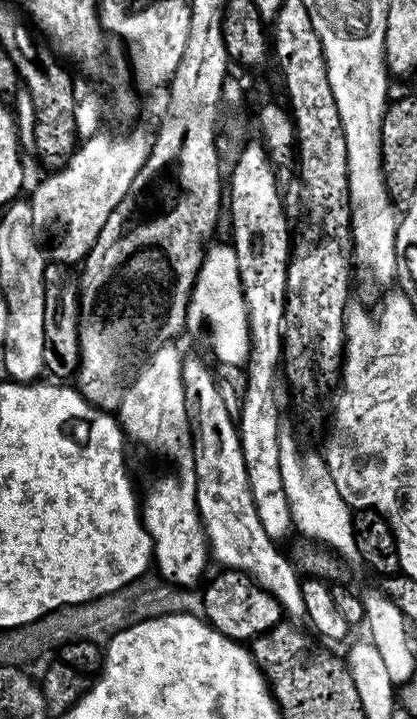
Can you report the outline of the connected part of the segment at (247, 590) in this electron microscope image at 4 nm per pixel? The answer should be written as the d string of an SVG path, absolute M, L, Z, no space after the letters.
M224 570L221 571L221 576L216 576L208 584L208 589L204 592L204 612L209 624L216 628L223 634L229 636L231 640L237 642L251 642L257 636L263 635L264 632L269 632L275 624L281 623L282 609L279 601L275 599L264 588L256 584L250 575L245 575L237 570Z

